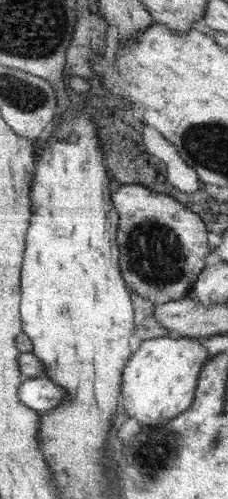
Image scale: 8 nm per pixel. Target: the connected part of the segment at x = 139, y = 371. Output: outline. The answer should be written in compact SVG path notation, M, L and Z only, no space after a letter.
M196 336L145 340L134 349L123 372L120 397L128 417L135 418L141 427L158 426L188 412L195 403L202 367L211 358L204 341Z

